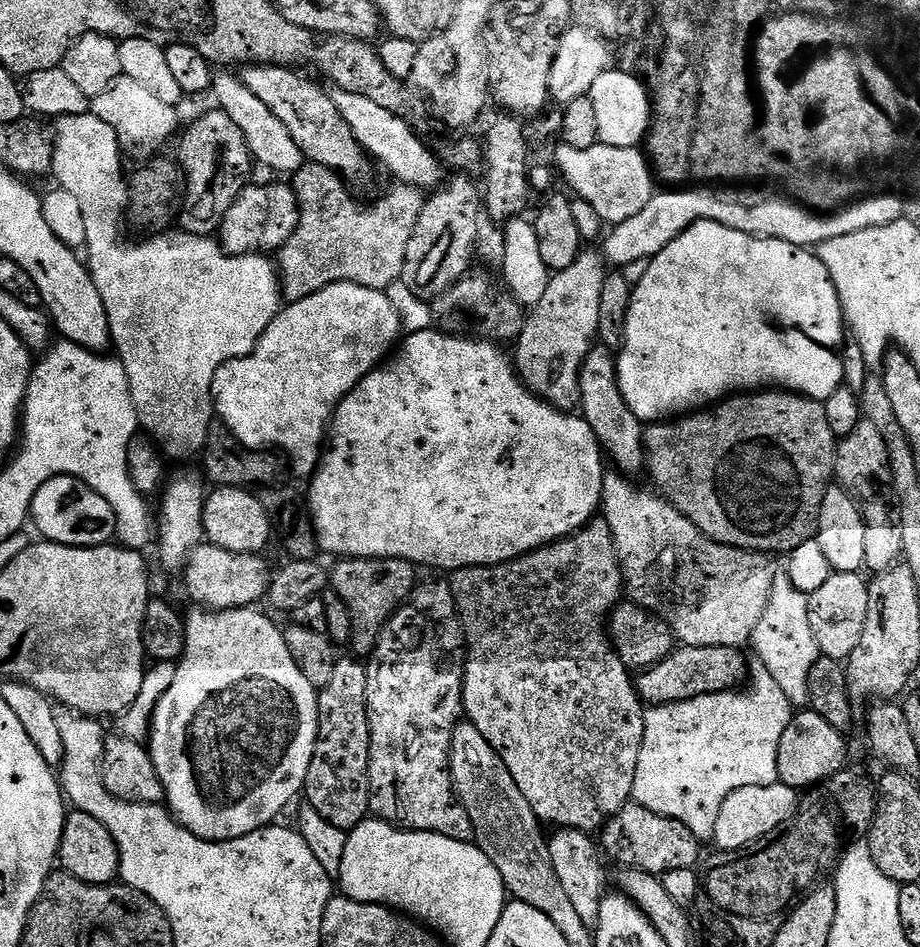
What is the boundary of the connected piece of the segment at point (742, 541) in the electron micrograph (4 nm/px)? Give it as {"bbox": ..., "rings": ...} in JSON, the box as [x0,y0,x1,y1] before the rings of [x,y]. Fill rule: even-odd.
{"bbox":[644,390,838,554],"rings":[[[757,390],[751,394],[737,394],[731,398],[725,399],[723,402],[717,403],[715,406],[709,407],[707,410],[697,411],[695,414],[689,414],[683,418],[677,419],[675,422],[652,422],[644,429],[644,458],[646,461],[647,475],[652,475],[652,480],[657,484],[659,495],[670,501],[682,515],[690,522],[694,522],[694,526],[698,526],[698,530],[702,535],[709,536],[716,544],[725,544],[731,548],[744,548],[748,552],[763,552],[765,554],[773,554],[772,552],[781,552],[787,554],[793,552],[798,546],[802,546],[802,542],[813,539],[820,522],[820,511],[822,510],[822,502],[824,496],[828,492],[830,485],[834,480],[836,470],[836,445],[838,443],[834,430],[830,428],[829,419],[826,418],[826,404],[819,400],[812,400],[809,396],[797,396],[794,392],[786,392],[783,390]]]}

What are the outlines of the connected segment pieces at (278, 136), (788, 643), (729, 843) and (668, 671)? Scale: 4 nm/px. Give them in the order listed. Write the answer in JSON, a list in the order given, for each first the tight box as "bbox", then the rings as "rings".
[{"bbox":[211,75,306,176],"rings":[[[217,75],[213,79],[211,91],[216,92],[217,102],[215,103],[219,110],[225,112],[242,132],[246,146],[252,153],[252,159],[259,167],[261,164],[264,168],[270,168],[286,176],[293,175],[298,169],[304,167],[306,163],[304,155],[302,150],[298,150],[298,142],[290,138],[290,130],[286,130],[286,126],[282,126],[282,122],[274,118],[272,111],[245,86],[239,75]]]},{"bbox":[750,571,821,709],"rings":[[[787,571],[776,572],[776,581],[772,583],[772,597],[764,611],[762,622],[754,630],[750,648],[756,651],[755,659],[770,670],[770,678],[778,682],[782,694],[791,702],[793,709],[808,708],[808,687],[810,669],[821,657],[818,642],[814,642],[814,630],[810,630],[808,617],[808,596],[794,594],[794,589]]]},{"bbox":[714,782,797,854],"rings":[[[779,782],[770,786],[746,786],[742,790],[734,790],[734,794],[730,794],[726,802],[722,802],[722,810],[718,810],[718,822],[714,826],[714,844],[732,852],[728,854],[739,853],[763,841],[774,829],[787,824],[796,815],[797,803],[797,789]]]},{"bbox":[635,647,750,706],"rings":[[[677,647],[670,653],[667,659],[655,664],[653,668],[645,668],[635,677],[636,692],[641,701],[648,706],[661,704],[677,704],[693,700],[706,694],[715,692],[730,692],[737,687],[740,679],[743,681],[750,672],[750,660],[744,657],[745,653],[739,648],[685,648]]]}]

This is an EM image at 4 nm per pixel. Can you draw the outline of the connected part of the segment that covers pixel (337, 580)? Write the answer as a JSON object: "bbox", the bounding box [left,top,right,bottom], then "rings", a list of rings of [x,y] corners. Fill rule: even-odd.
{"bbox":[330,558,417,653],"rings":[[[340,558],[330,568],[330,588],[339,594],[350,610],[352,623],[351,651],[371,653],[380,640],[380,632],[397,608],[401,607],[417,587],[417,565],[398,558]]]}

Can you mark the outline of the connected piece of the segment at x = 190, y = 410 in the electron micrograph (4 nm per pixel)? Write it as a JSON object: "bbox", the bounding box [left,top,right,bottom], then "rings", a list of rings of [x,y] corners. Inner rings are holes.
{"bbox":[51,114,282,460],"rings":[[[91,114],[86,116],[61,116],[55,121],[55,124],[56,132],[54,128],[51,175],[53,177],[56,176],[57,182],[60,183],[57,185],[59,185],[63,191],[74,194],[74,198],[78,202],[78,210],[82,210],[82,222],[86,222],[86,230],[84,231],[84,244],[86,245],[86,249],[88,248],[88,256],[86,255],[88,273],[90,273],[90,275],[92,275],[94,278],[94,286],[98,286],[98,294],[102,294],[102,306],[106,306],[106,318],[110,322],[112,344],[114,345],[114,349],[116,348],[115,355],[120,359],[122,366],[126,370],[126,378],[130,382],[130,394],[132,395],[132,401],[134,402],[136,413],[140,419],[140,428],[143,429],[143,431],[147,433],[147,435],[151,437],[153,441],[155,441],[155,443],[158,445],[159,451],[163,453],[163,455],[167,457],[168,460],[169,458],[172,460],[188,460],[191,458],[191,456],[199,457],[201,453],[203,453],[206,442],[208,441],[208,431],[212,429],[212,425],[214,423],[214,401],[212,399],[212,383],[214,382],[214,374],[218,374],[218,370],[226,362],[237,360],[243,356],[249,356],[249,354],[258,346],[258,342],[262,338],[262,334],[266,334],[266,330],[270,326],[270,322],[274,322],[274,318],[278,315],[278,313],[280,313],[282,307],[282,277],[278,271],[277,265],[273,263],[273,261],[271,264],[271,262],[268,261],[271,259],[269,259],[269,257],[264,254],[258,256],[229,256],[228,253],[220,247],[219,243],[217,243],[215,239],[209,238],[207,236],[192,236],[190,233],[183,232],[181,230],[172,230],[167,234],[156,234],[151,238],[141,239],[144,240],[141,242],[141,244],[131,244],[131,242],[128,241],[126,237],[124,237],[124,228],[126,229],[126,217],[128,214],[128,190],[130,184],[126,179],[126,172],[124,176],[123,166],[120,165],[120,152],[122,153],[122,145],[120,140],[111,132],[111,130],[108,129],[106,122],[102,122],[102,118],[98,118],[97,116],[93,116]]]}

